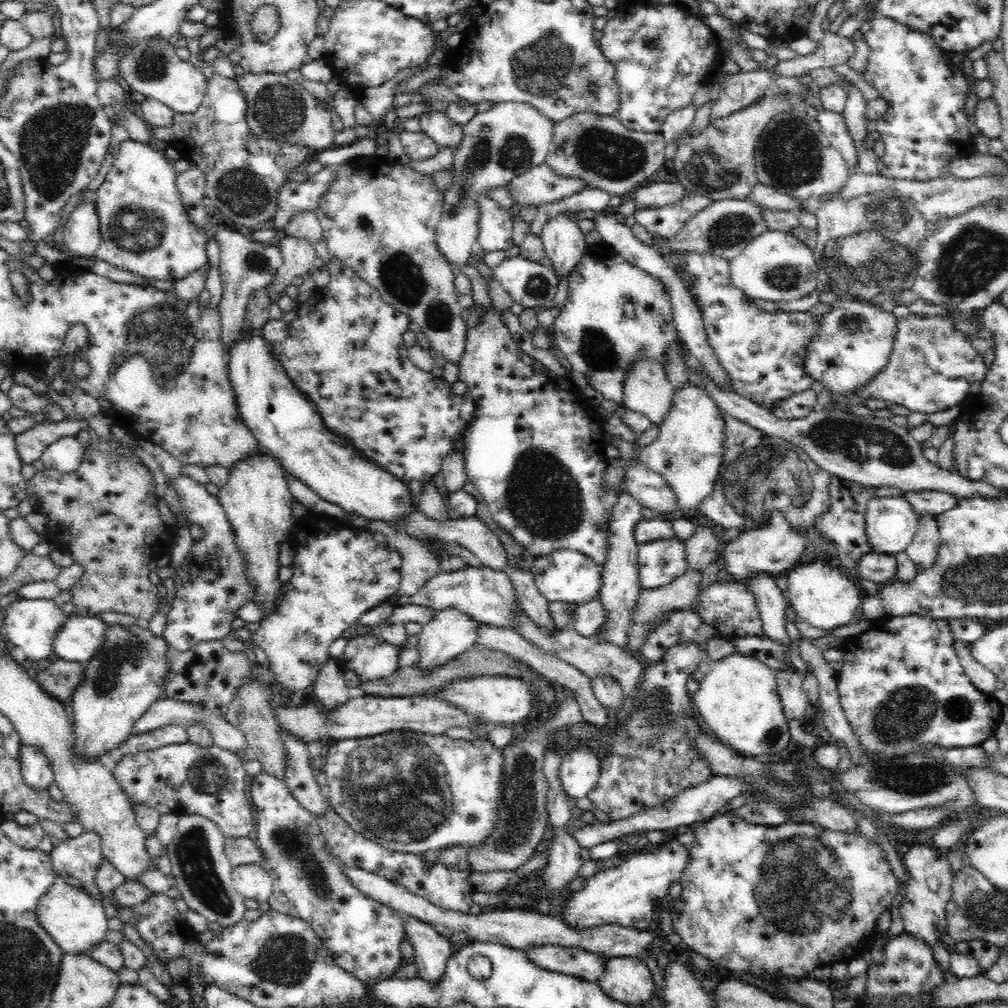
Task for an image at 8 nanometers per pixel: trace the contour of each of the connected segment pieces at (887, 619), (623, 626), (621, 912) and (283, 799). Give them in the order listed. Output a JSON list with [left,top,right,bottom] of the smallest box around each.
[[837,615,1003,758],[592,492,642,649],[558,839,688,931],[248,770,405,986]]

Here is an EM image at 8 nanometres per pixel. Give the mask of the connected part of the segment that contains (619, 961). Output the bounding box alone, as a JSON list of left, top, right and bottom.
[599,956,654,1005]

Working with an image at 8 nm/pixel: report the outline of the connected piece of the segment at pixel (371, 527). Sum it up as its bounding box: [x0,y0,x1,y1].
[350,514,440,596]

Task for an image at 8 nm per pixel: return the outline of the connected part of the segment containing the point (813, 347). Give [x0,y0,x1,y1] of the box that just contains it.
[804,298,898,400]

